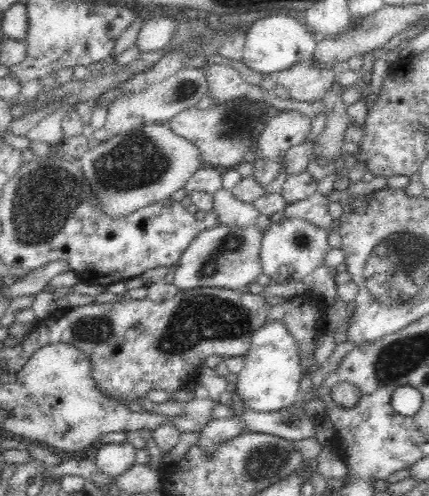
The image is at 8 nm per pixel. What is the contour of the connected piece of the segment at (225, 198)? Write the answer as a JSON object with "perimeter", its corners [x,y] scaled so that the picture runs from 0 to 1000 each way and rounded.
{"perimeter":[[[510,381],[497,391],[499,425],[508,431],[508,448],[536,458],[578,458],[594,454],[608,433],[590,407],[543,397],[538,381]]]}

